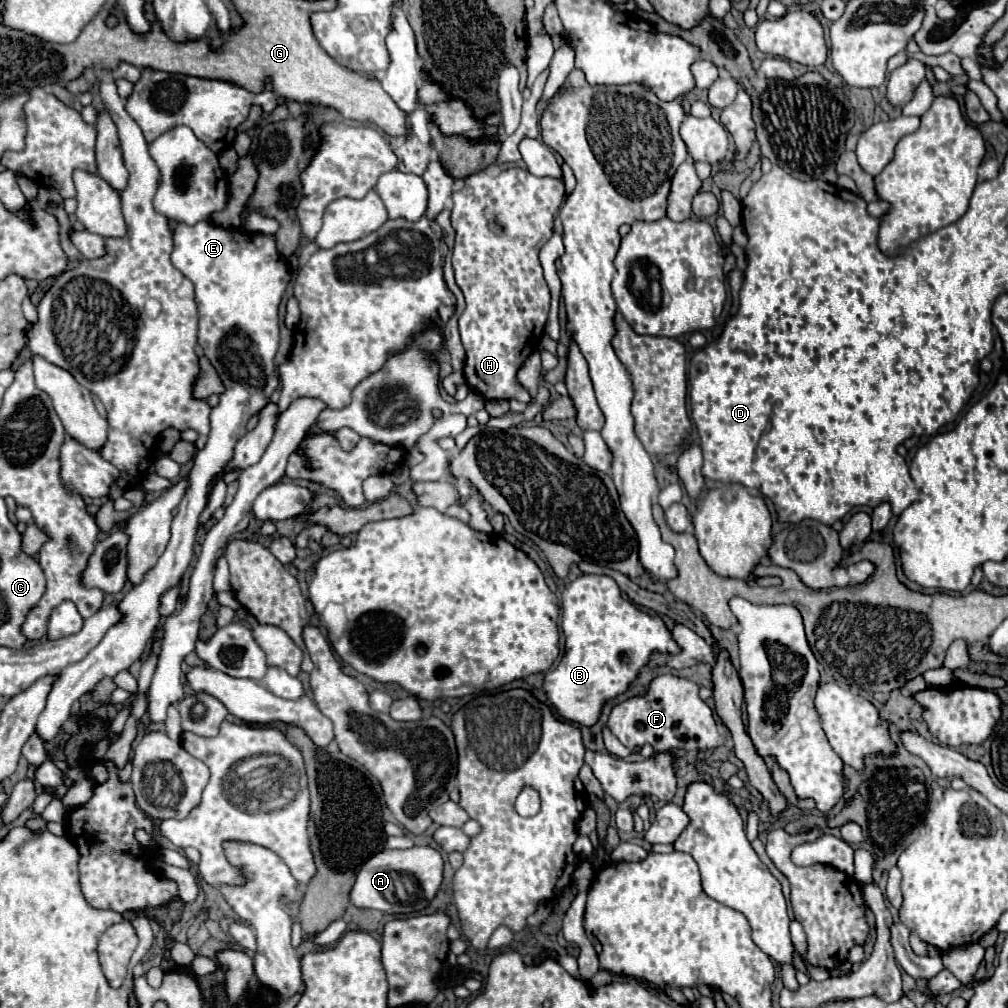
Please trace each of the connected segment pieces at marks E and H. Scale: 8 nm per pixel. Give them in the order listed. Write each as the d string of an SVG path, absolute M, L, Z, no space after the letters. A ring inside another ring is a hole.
M197 222L195 226L177 224L175 248L171 262L195 284L195 300L199 308L199 344L215 366L225 384L221 402L211 410L211 432L203 450L197 452L189 472L189 490L183 496L177 516L171 524L171 540L159 562L143 576L139 584L121 600L125 620L109 628L103 640L81 660L61 670L47 696L47 706L39 716L37 734L43 742L51 742L71 714L71 706L87 694L101 678L117 676L139 660L153 640L159 624L159 596L175 586L193 558L193 544L197 532L197 518L207 504L209 480L221 474L221 468L233 458L235 444L245 436L249 418L259 412L267 402L279 380L275 374L273 358L279 348L279 302L291 280L291 270L285 258L277 252L271 234L251 236L237 230Z
M509 168L509 170L499 172L497 176L491 176L489 172L477 172L477 176L469 176L469 180L465 180L463 188L453 194L455 206L453 206L453 212L451 212L451 224L453 224L453 228L457 232L455 248L453 248L453 270L455 270L455 280L457 280L459 288L463 290L465 302L467 302L465 312L459 318L459 332L461 332L461 342L463 342L463 348L465 348L465 368L463 368L463 374L465 374L467 386L475 394L479 394L483 400L513 400L513 398L517 398L519 402L525 402L525 404L529 404L533 400L529 390L525 390L519 384L517 372L519 372L521 364L527 360L527 356L537 350L537 346L539 346L537 342L541 340L543 328L545 328L545 322L547 322L551 292L549 292L549 286L547 286L547 282L543 278L543 268L541 268L541 262L539 262L539 250L553 236L553 220L555 220L555 214L559 212L559 208L563 204L563 196L565 196L565 186L563 186L561 180L537 178L531 172L521 170L521 168Z

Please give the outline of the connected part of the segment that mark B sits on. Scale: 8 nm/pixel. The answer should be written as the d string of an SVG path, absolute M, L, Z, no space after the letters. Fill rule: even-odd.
M583 574L583 576L575 578L575 580L563 590L563 594L561 594L561 628L563 628L563 634L565 634L565 654L563 654L563 658L561 658L561 661L557 664L557 668L554 668L553 671L544 672L543 692L545 692L547 700L555 706L555 710L557 710L557 714L559 714L561 718L565 718L565 720L569 720L569 722L573 722L573 724L579 724L579 726L587 726L587 728L591 728L591 726L597 724L603 706L605 706L611 698L621 696L621 694L629 688L629 684L631 684L633 680L637 680L641 668L645 668L645 666L651 662L653 652L665 652L665 654L679 654L679 652L681 652L681 648L679 648L677 642L673 640L673 636L671 636L671 632L667 630L665 622L661 620L661 616L651 616L651 614L647 614L643 608L639 608L637 604L633 604L631 600L623 600L621 590L617 588L615 580L609 578L609 576L589 576L589 574Z

